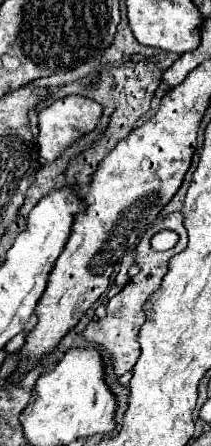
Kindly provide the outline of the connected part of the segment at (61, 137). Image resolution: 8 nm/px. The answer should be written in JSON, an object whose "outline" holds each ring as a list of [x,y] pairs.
{"outline":[[[64,96],[64,98],[56,100],[54,104],[50,104],[48,108],[44,108],[38,116],[40,156],[48,162],[54,162],[78,136],[94,130],[100,114],[102,114],[102,106],[86,96]]]}

